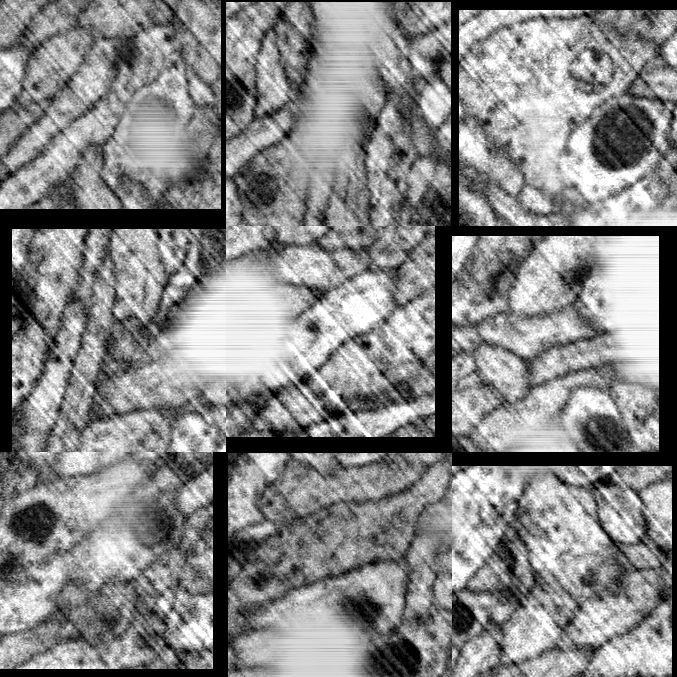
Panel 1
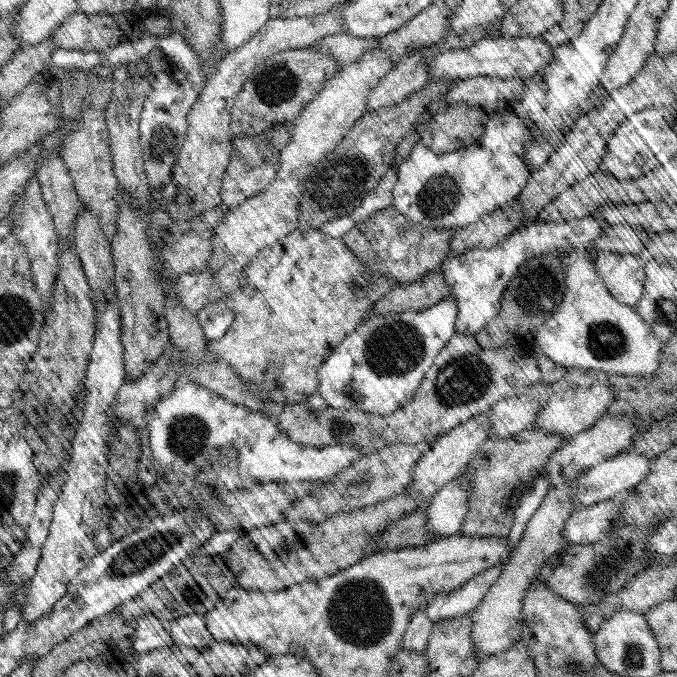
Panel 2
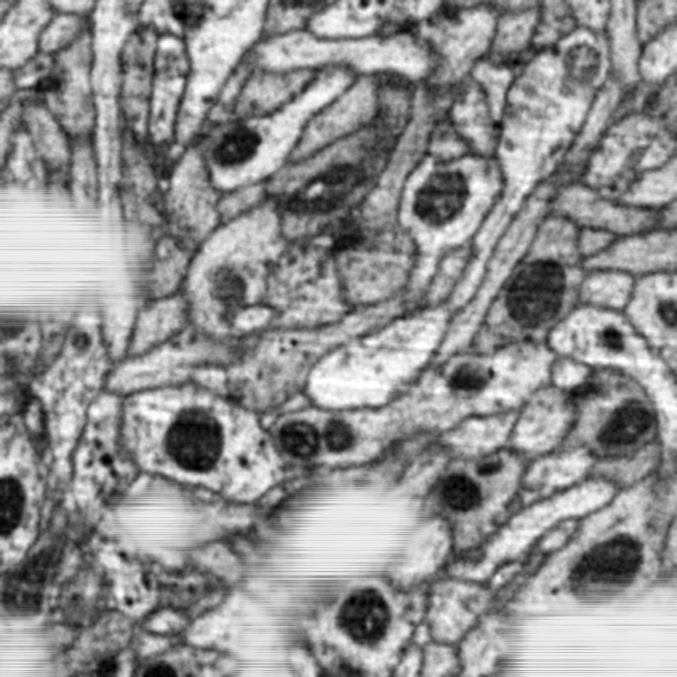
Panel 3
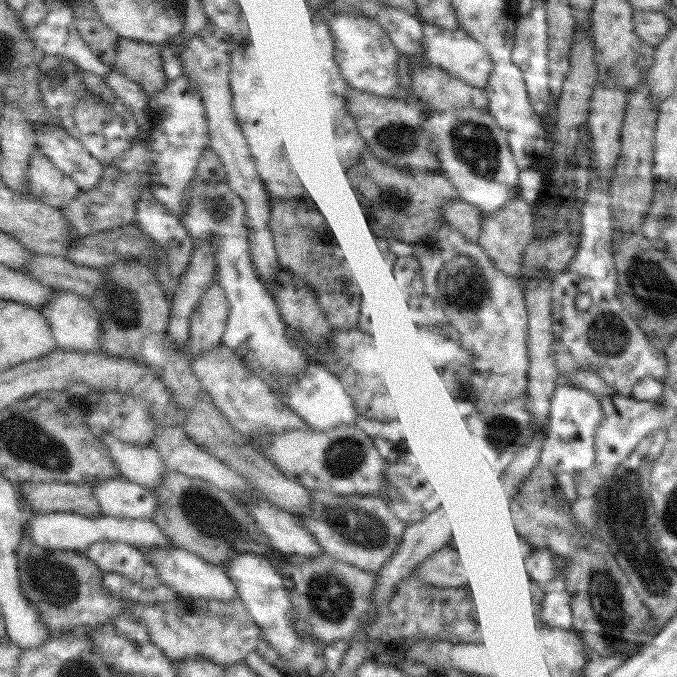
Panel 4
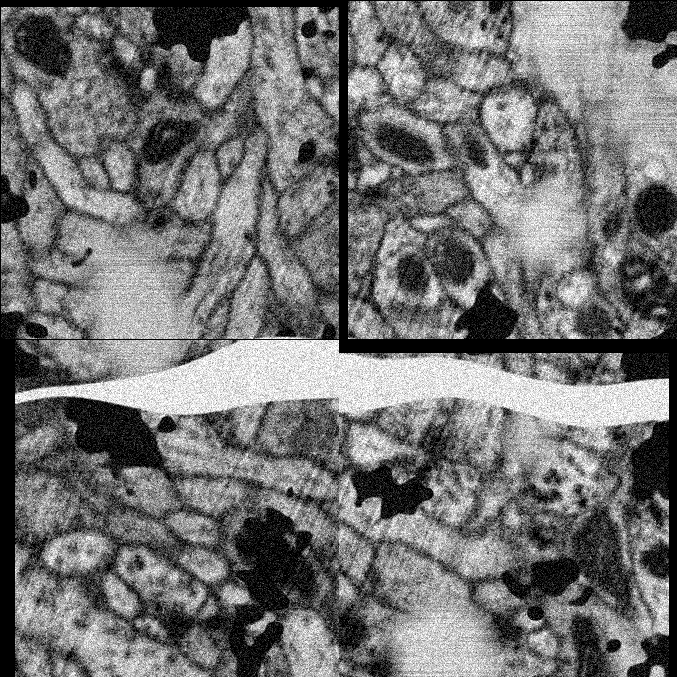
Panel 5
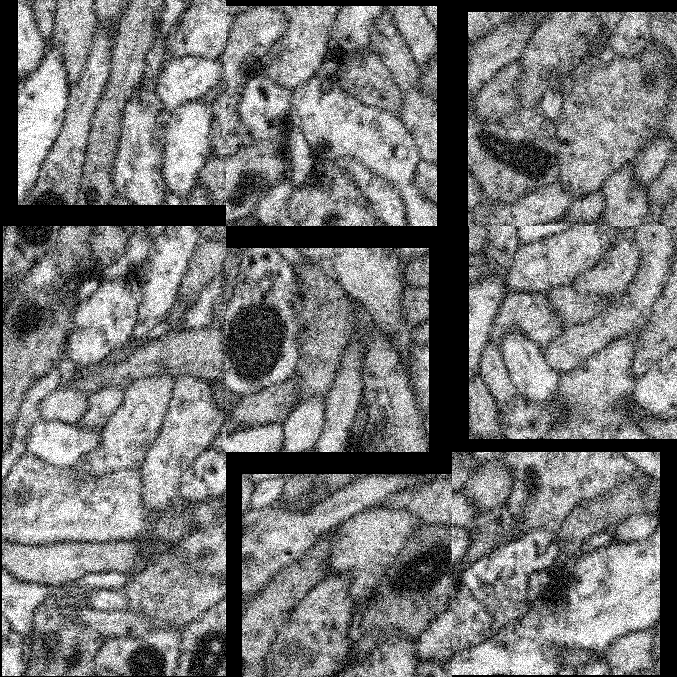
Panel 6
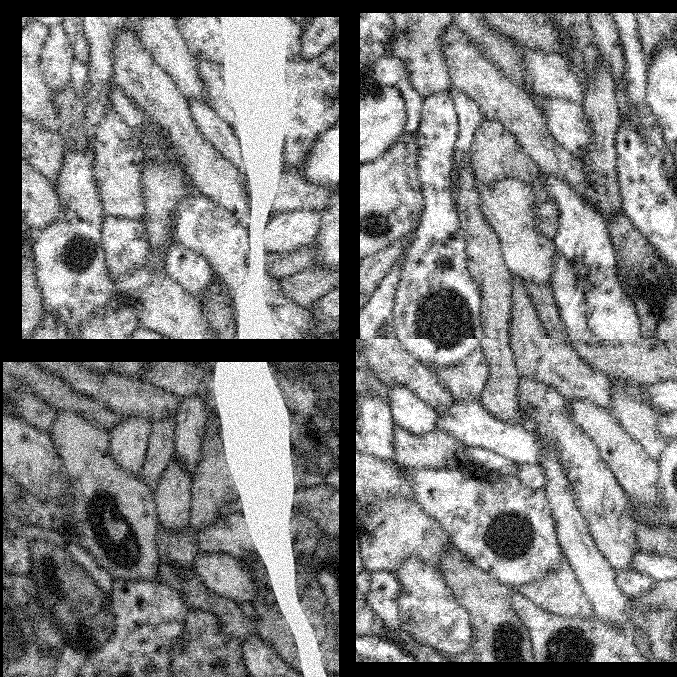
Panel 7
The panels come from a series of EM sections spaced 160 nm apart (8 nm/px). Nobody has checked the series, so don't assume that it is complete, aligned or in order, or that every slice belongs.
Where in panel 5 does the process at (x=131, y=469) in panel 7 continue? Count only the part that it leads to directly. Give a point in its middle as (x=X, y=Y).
(x=223, y=265)

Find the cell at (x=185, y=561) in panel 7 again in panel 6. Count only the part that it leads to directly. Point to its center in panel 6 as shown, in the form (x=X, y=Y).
(x=488, y=487)

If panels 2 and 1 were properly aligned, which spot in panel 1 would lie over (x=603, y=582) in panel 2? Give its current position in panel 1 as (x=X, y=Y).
(x=584, y=366)

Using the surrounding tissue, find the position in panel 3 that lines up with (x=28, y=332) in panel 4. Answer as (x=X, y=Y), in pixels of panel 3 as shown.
(x=627, y=324)

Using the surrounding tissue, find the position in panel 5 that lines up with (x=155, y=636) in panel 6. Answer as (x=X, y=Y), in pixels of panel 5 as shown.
(x=515, y=676)

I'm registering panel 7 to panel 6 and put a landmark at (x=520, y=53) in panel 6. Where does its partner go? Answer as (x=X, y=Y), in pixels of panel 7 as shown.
(x=166, y=62)

